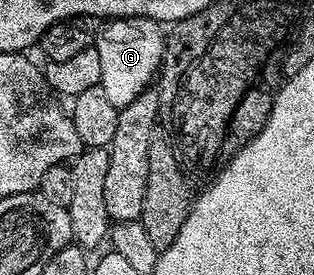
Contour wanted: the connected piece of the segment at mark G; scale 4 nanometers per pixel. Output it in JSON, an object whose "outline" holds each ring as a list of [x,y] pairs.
{"outline":[[[147,16],[111,18],[98,29],[94,48],[101,54],[101,84],[113,106],[129,106],[143,92],[152,87],[163,63],[165,32],[160,21]]]}

